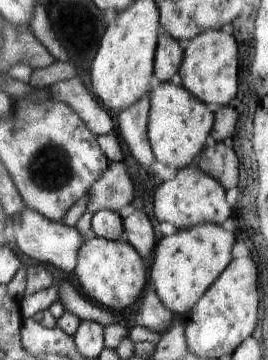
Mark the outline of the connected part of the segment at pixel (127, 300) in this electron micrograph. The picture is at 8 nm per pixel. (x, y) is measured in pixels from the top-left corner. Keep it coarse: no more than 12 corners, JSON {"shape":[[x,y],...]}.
{"shape":[[125,239],[79,247],[81,294],[117,314],[141,296],[147,271]]}

